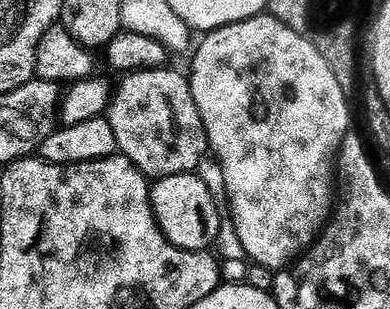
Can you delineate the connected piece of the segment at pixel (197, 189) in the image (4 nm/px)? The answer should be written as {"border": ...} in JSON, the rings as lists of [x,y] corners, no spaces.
{"border":[[[199,174],[175,175],[155,180],[151,192],[156,222],[175,247],[182,251],[208,251],[211,243],[213,246],[219,240],[218,205],[214,205],[214,197],[210,197],[210,189],[206,189]]]}

